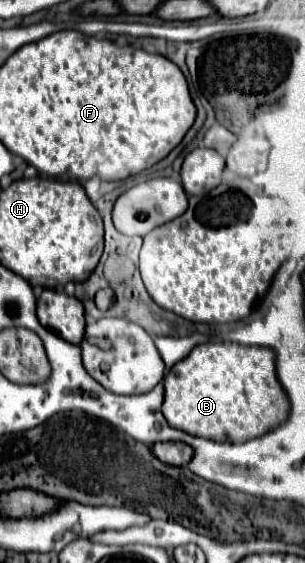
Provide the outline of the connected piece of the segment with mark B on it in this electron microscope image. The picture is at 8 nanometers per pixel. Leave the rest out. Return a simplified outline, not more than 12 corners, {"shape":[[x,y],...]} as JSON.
{"shape":[[195,346],[163,380],[165,420],[243,442],[289,398],[263,346]]}

